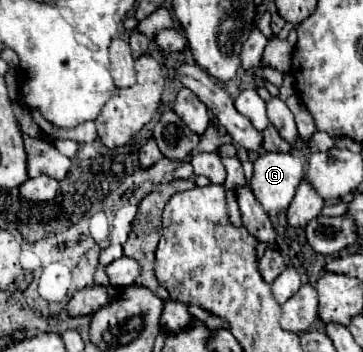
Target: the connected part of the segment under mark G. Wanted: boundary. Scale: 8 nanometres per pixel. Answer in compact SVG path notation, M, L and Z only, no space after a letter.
M264 153L254 161L254 175L248 183L270 217L286 211L298 183L304 179L302 161L292 153Z

